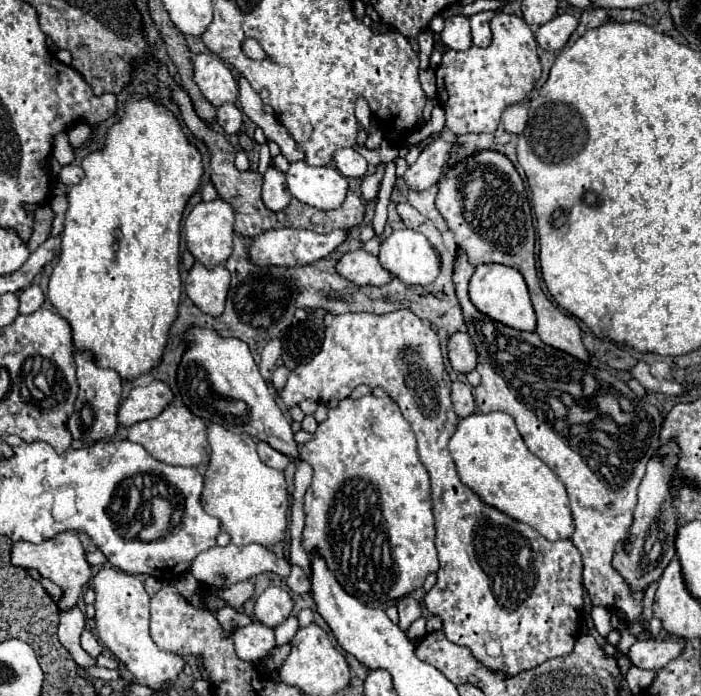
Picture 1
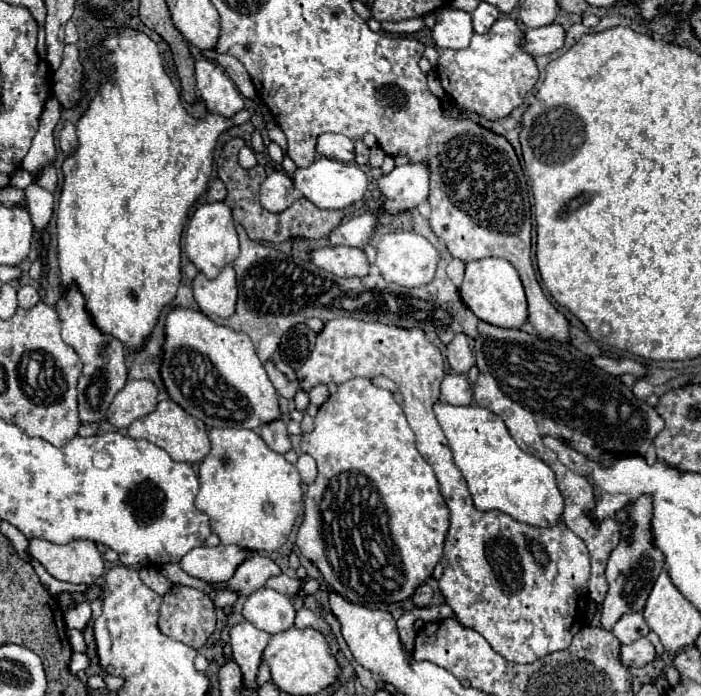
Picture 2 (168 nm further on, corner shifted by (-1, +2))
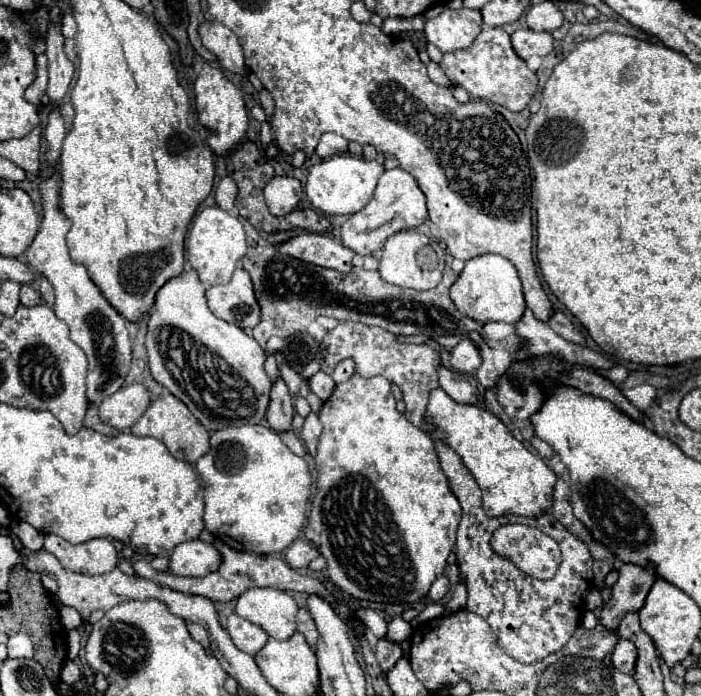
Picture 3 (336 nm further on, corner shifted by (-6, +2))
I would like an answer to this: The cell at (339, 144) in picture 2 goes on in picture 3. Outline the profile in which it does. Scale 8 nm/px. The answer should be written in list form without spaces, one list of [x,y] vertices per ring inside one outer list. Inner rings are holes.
[[[323,133],[323,137],[319,139],[319,145],[317,145],[315,153],[319,157],[331,157],[331,155],[347,153],[347,139],[343,139],[337,133]]]

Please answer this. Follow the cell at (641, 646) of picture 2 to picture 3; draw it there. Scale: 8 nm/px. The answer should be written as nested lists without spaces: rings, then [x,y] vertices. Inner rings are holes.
[[[619,639],[611,661],[613,661],[615,669],[619,669],[621,673],[633,675],[635,663],[637,663],[637,647],[633,647],[633,643],[629,639]]]

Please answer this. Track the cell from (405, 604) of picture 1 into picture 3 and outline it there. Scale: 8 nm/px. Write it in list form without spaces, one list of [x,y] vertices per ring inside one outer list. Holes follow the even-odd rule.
[[[439,577],[433,585],[431,585],[431,589],[429,589],[429,599],[431,601],[435,601],[435,603],[439,603],[445,595],[449,593],[449,581],[447,581],[447,577]]]

